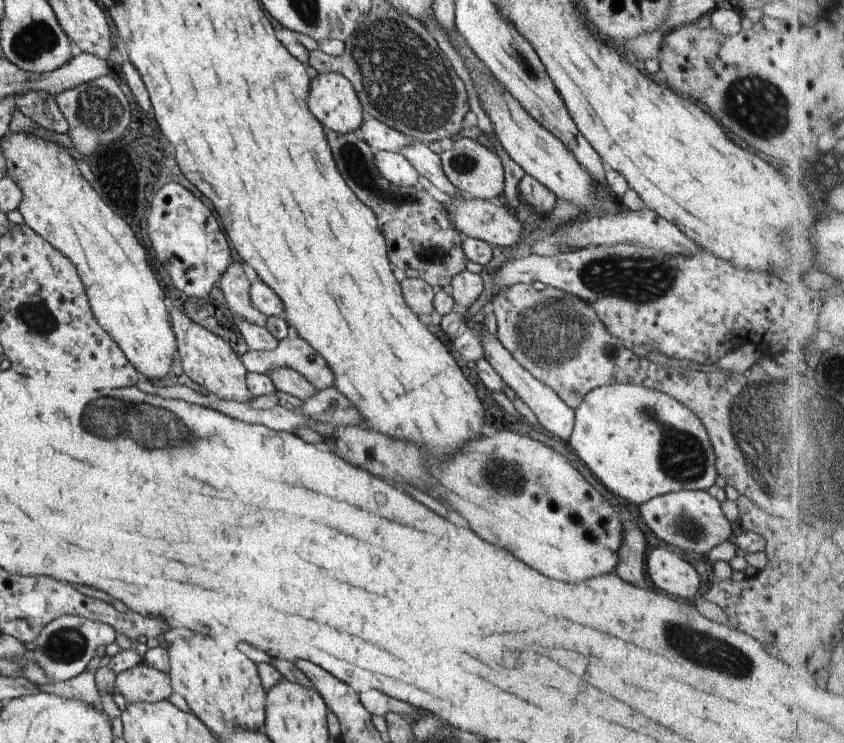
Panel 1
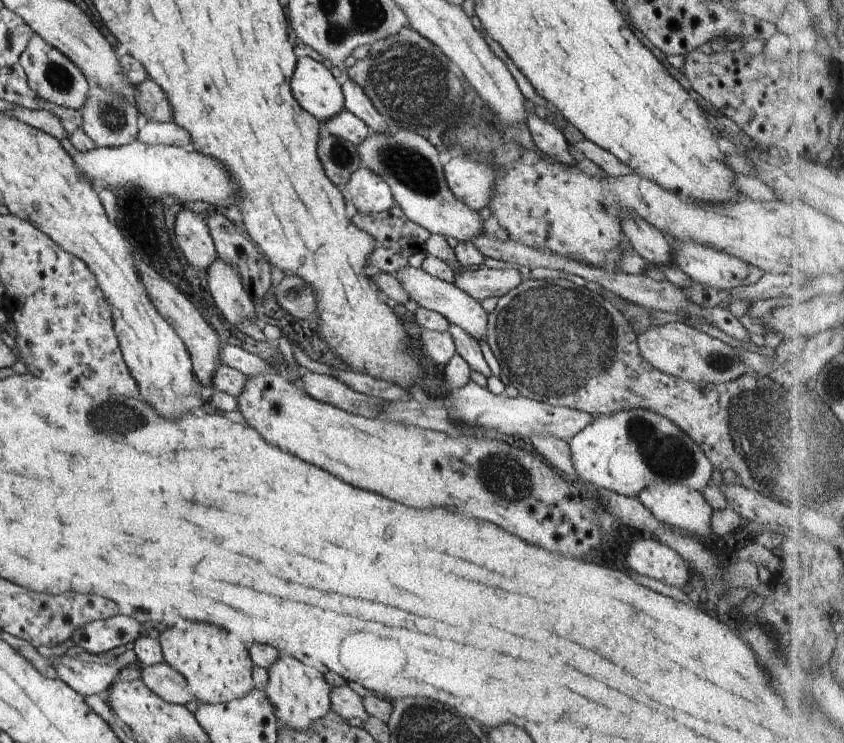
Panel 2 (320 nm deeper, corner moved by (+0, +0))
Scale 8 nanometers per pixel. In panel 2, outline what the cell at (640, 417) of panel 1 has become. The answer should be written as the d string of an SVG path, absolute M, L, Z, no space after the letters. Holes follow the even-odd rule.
M648 409L599 415L568 442L577 482L591 483L627 497L638 497L649 484L688 485L702 492L711 484L713 464L677 424Z

